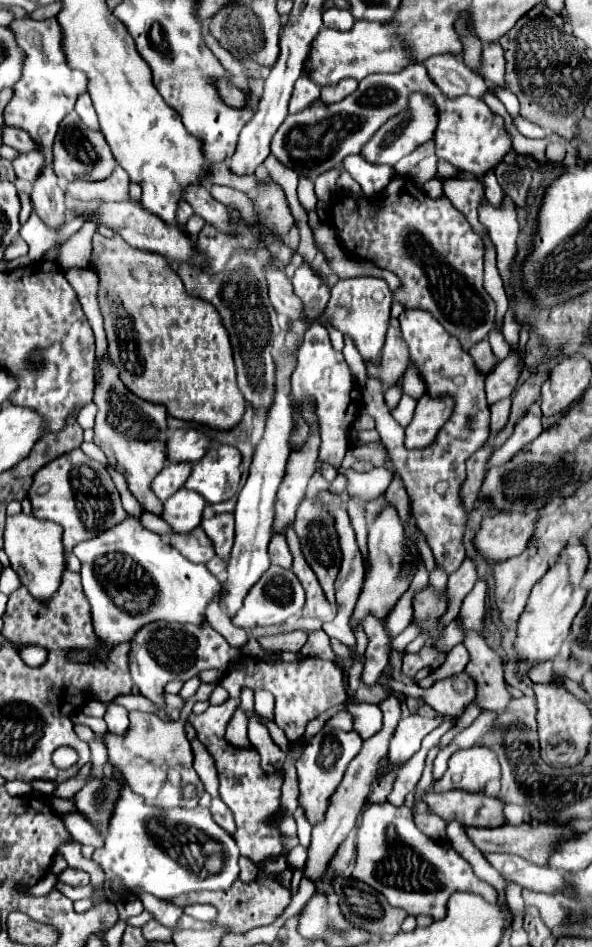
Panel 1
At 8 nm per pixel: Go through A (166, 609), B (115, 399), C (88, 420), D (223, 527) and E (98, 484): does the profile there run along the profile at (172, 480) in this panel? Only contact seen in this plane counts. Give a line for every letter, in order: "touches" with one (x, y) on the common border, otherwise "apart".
A: apart
B: touches (151, 482)
C: apart
D: apart
E: apart

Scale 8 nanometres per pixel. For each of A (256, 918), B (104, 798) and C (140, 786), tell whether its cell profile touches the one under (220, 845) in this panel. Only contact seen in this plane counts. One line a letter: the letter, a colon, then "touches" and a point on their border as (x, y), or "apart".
A: touches (203, 890)
B: touches (115, 802)
C: touches (144, 799)

